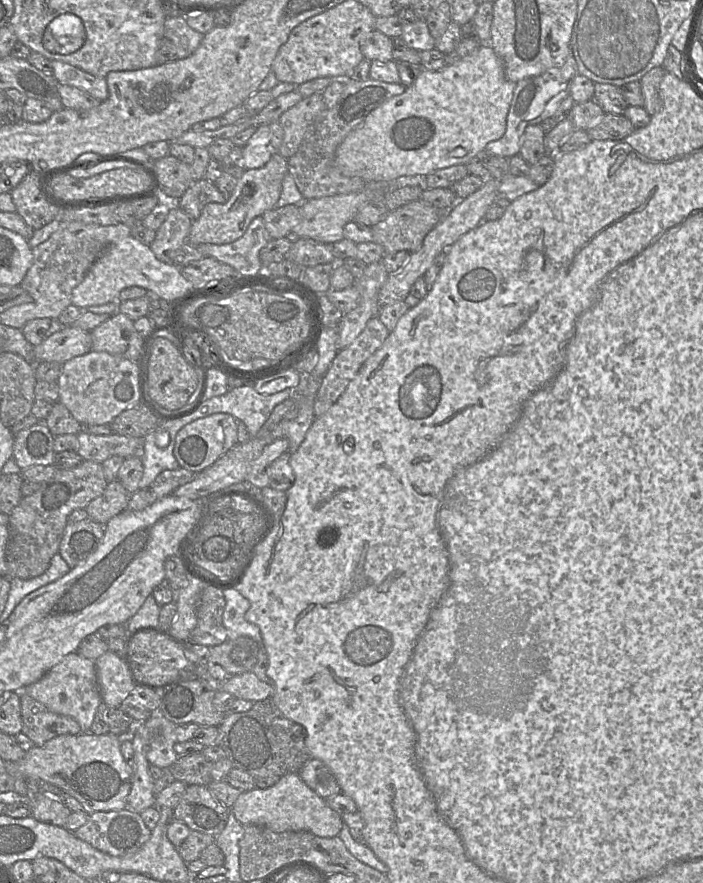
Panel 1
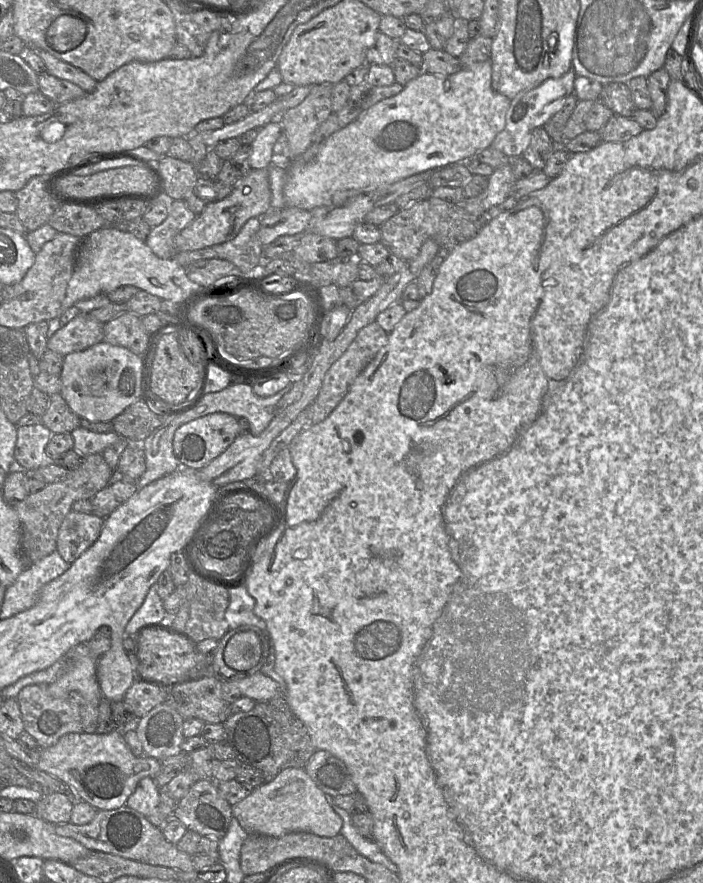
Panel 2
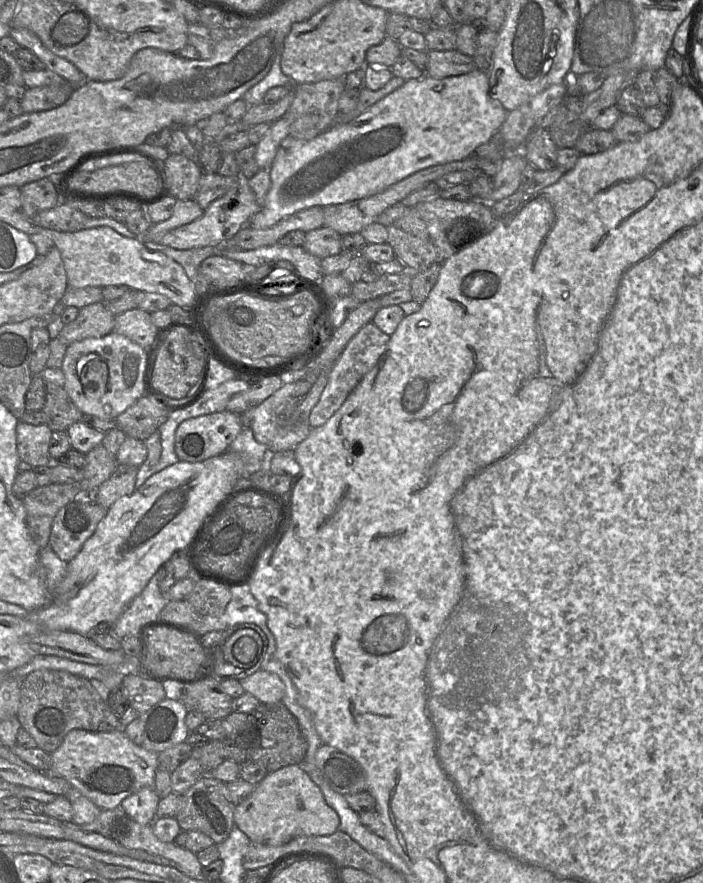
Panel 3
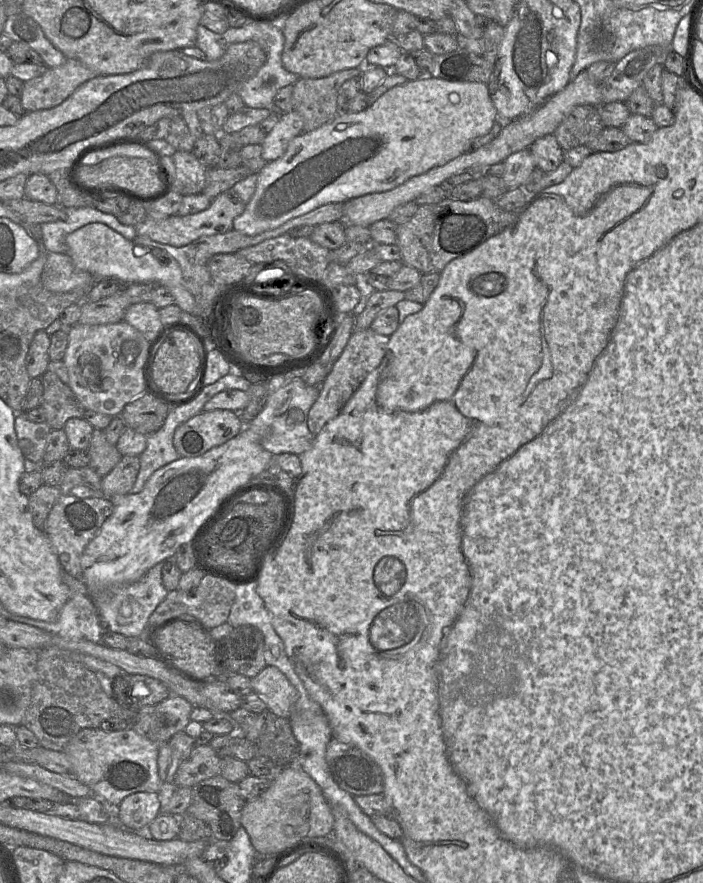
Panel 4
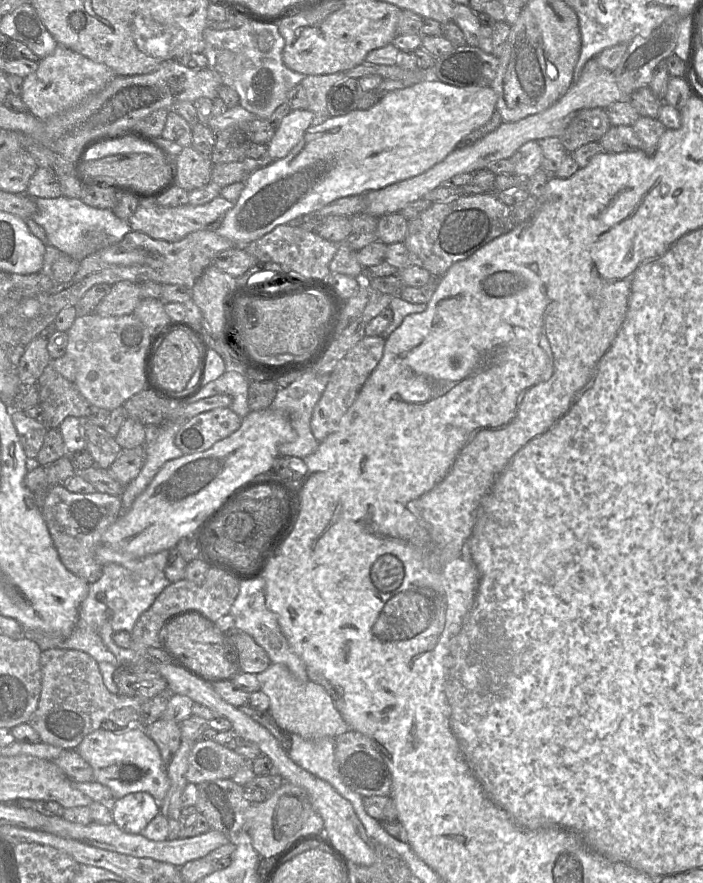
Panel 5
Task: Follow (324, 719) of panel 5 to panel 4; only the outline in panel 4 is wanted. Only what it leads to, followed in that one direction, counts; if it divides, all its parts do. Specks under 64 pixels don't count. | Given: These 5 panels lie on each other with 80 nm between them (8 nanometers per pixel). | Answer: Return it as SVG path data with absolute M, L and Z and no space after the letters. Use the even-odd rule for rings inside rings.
M267 665L251 678L251 686L271 712L279 717L290 717L298 700L298 691L277 667Z

